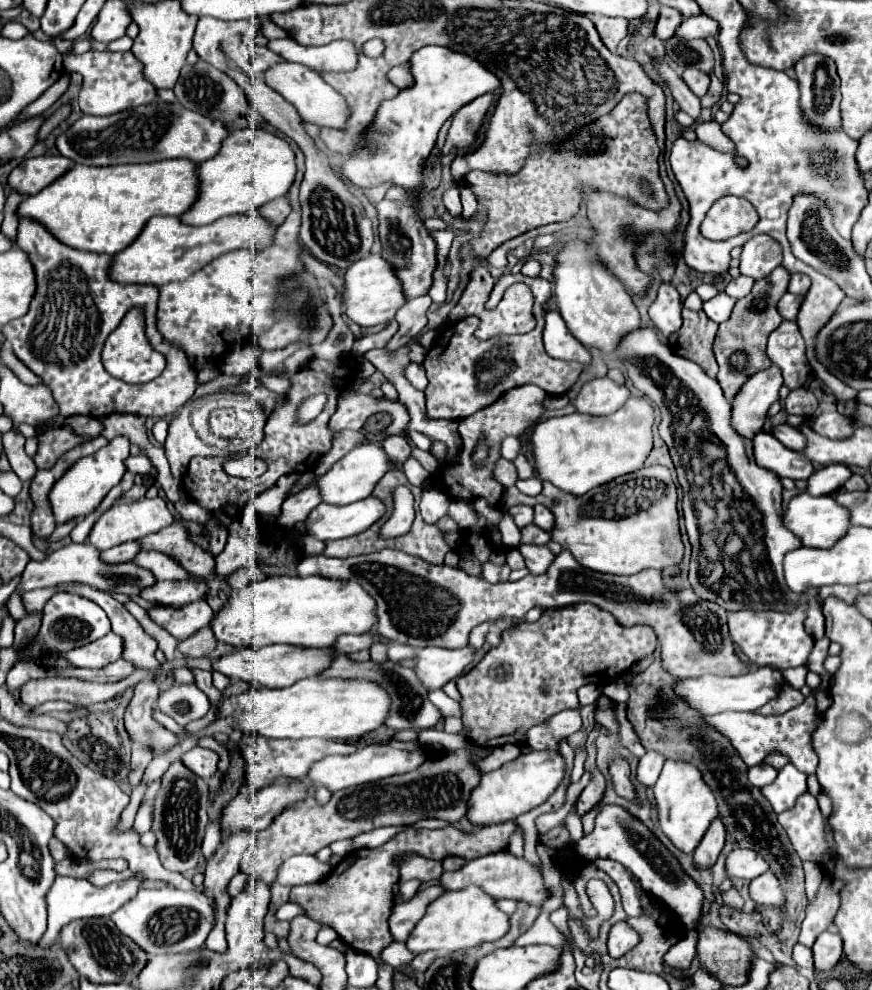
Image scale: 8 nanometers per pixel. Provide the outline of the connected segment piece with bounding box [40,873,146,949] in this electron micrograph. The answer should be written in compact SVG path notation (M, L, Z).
M136 873L134 877L118 883L110 883L106 887L96 887L86 879L74 879L74 877L56 877L52 889L48 891L47 903L47 930L40 941L40 947L44 949L51 947L54 939L58 938L60 929L76 919L86 919L86 917L106 917L118 911L122 905L132 901L136 893L142 889L142 881L146 877L142 873Z

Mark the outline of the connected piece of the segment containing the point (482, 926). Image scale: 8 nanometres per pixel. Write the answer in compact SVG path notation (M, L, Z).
M468 887L462 891L448 891L428 905L426 915L412 929L406 945L412 953L422 953L436 949L440 953L450 953L458 949L476 947L486 941L496 941L504 937L510 929L510 917L496 907L496 901L484 893L480 887Z

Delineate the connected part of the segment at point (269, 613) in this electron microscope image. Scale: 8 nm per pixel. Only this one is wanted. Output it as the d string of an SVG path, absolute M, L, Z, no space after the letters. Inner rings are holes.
M280 575L280 577L268 577L264 581L256 581L246 589L232 593L224 609L218 615L214 615L210 625L218 641L240 649L240 647L266 647L276 643L290 643L290 645L302 645L302 647L328 647L340 635L346 635L346 633L362 635L372 631L376 623L378 623L376 601L358 581L338 581L338 579L326 579L320 575L310 575L304 579Z

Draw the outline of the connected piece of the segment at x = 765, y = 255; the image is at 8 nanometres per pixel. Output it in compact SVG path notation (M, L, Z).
M756 235L742 247L740 273L754 281L768 277L778 265L782 265L782 247L768 235Z

